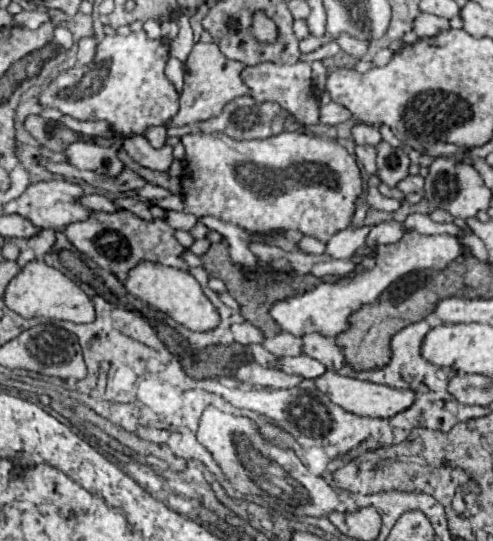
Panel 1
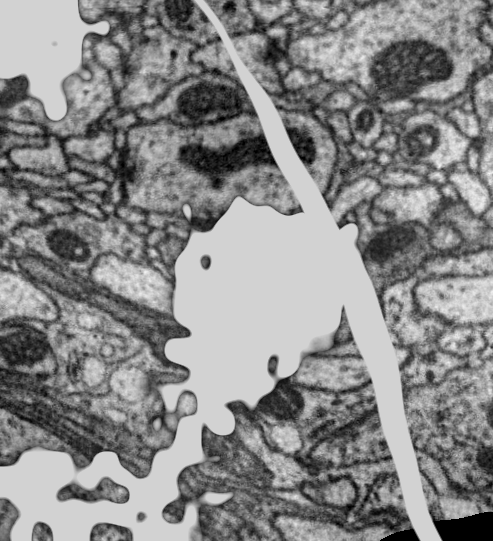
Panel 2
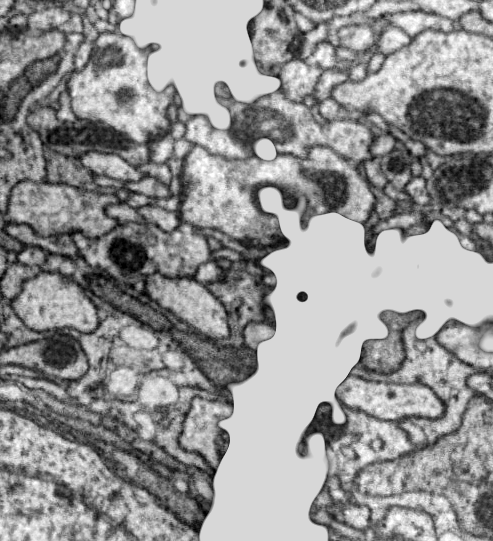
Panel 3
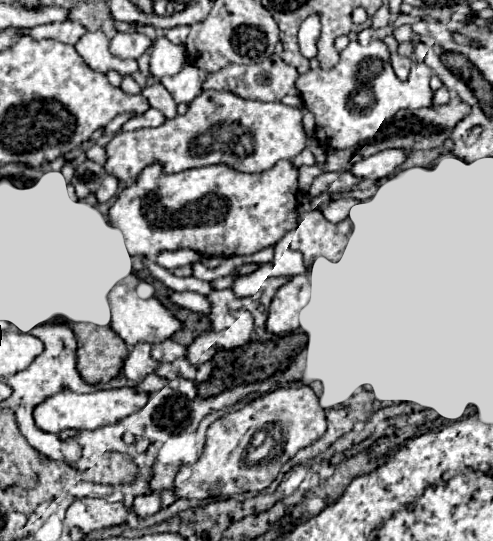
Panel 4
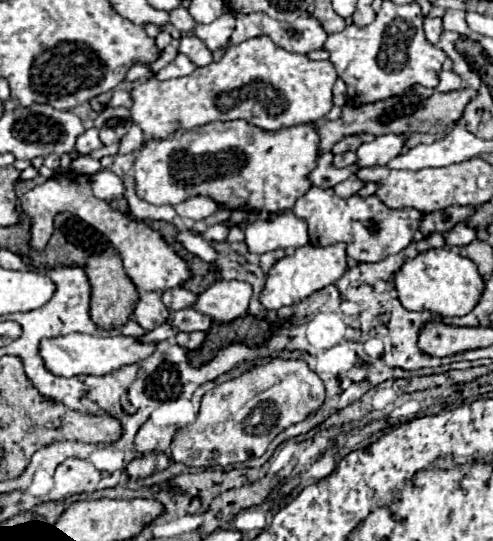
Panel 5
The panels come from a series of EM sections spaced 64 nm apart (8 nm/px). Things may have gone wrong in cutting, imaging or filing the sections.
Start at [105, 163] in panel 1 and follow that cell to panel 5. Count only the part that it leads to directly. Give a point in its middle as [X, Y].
[378, 153]

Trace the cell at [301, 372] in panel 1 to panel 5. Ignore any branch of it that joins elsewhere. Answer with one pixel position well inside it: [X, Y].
[163, 333]

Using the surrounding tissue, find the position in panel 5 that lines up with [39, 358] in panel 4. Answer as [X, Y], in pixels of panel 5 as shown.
[56, 300]

